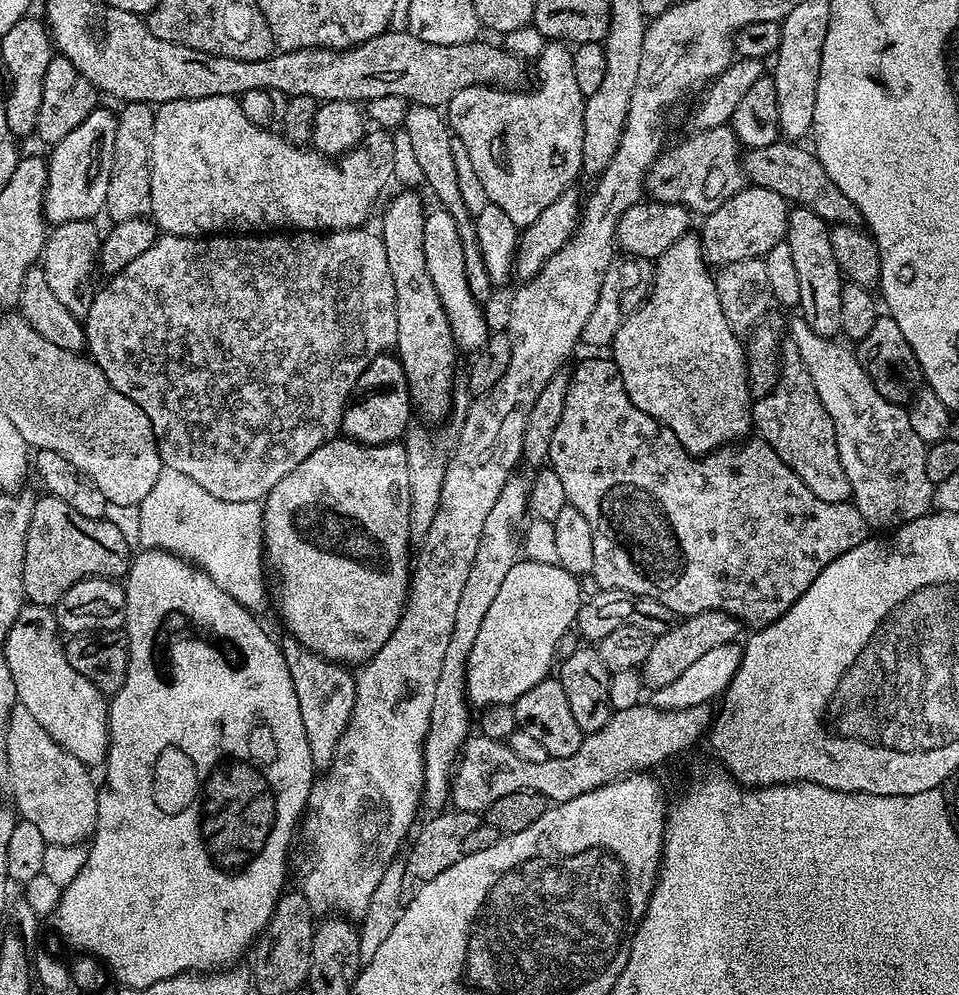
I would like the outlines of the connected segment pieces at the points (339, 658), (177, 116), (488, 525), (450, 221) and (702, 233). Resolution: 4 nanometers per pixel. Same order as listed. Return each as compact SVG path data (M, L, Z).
M333 438L327 440L310 458L305 458L299 466L294 466L274 490L264 497L262 501L264 510L264 559L267 567L276 571L276 592L274 588L274 600L280 607L280 620L288 627L287 635L314 650L327 660L335 660L345 666L363 666L371 660L382 646L394 634L394 630L400 621L400 615L404 613L404 601L408 596L410 583L410 553L414 548L414 541L410 534L410 466L406 466L406 450L403 443L394 444L359 444L356 440L347 438Z
M215 96L214 98L198 98L197 100L175 100L159 105L155 109L154 140L152 169L150 170L150 202L151 219L161 233L170 236L204 236L220 234L225 230L243 230L248 234L264 234L269 230L327 230L341 232L347 228L359 228L367 225L368 215L380 196L380 191L394 180L394 142L391 135L384 130L372 130L365 135L362 146L353 148L351 152L332 159L320 155L311 147L300 147L289 142L284 136L272 133L268 128L254 126L254 122L246 122L246 114L242 114L239 99L234 96Z
M513 474L506 482L506 486L502 486L502 494L498 494L494 507L490 510L490 515L487 516L486 522L482 522L482 538L478 542L474 562L470 562L470 575L466 578L466 586L458 601L458 610L454 614L454 634L450 634L450 643L446 646L446 658L442 658L442 671L438 674L438 687L434 689L434 706L430 706L430 726L424 739L424 794L422 800L427 807L429 804L432 810L443 809L449 803L452 795L452 772L456 768L456 759L460 757L460 751L464 749L464 744L470 735L466 662L470 658L470 649L474 646L474 637L477 636L478 630L486 618L486 610L490 610L495 596L498 595L498 589L502 586L502 581L510 571L510 566L514 566L518 559L518 533L525 523L528 512L529 485L529 481L523 480L520 474Z
M443 208L429 211L425 215L423 224L425 241L426 266L434 281L438 296L442 299L443 309L446 310L447 320L450 322L452 336L459 349L473 352L481 348L488 340L490 327L482 312L483 307L473 298L465 276L464 251L458 236L458 226L454 218Z
M745 186L731 196L718 210L703 217L704 225L698 229L704 258L709 265L720 266L763 258L775 244L788 235L789 201L774 190Z

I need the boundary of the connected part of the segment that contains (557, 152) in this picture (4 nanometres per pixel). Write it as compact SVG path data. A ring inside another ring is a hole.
M564 42L545 43L540 59L535 61L534 68L536 68L536 76L540 81L537 82L536 88L530 89L529 92L509 90L491 84L476 84L466 86L458 94L454 94L446 105L448 127L451 128L451 133L458 141L459 147L464 147L464 152L468 155L468 162L472 166L470 168L471 175L477 176L482 181L482 187L486 189L486 198L489 204L498 206L498 210L503 210L510 218L510 222L514 222L517 228L521 230L527 228L530 222L534 222L534 218L538 218L538 214L542 214L542 210L546 210L546 206L550 206L550 202L554 202L554 198L562 195L567 188L573 187L577 183L575 180L582 176L584 167L582 162L582 138L584 137L584 102L586 98L582 94L582 90L578 90L578 82L574 78L572 48Z

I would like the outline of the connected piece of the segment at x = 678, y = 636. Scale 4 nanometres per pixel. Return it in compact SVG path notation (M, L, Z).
M718 610L694 614L673 623L672 628L666 630L666 634L653 639L653 646L642 665L645 685L652 690L669 685L676 678L681 677L702 654L708 653L716 646L737 643L740 640L740 631L742 631L742 625L739 620Z

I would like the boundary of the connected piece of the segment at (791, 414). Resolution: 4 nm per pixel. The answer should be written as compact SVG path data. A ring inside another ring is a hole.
M788 342L781 347L780 377L766 398L753 403L752 422L755 431L760 431L757 432L759 439L766 441L774 454L778 454L778 458L782 458L782 462L786 462L786 466L790 466L790 470L802 478L814 498L842 504L851 497L850 480L839 461L834 425L814 390L809 371L803 365L798 346L794 343Z

